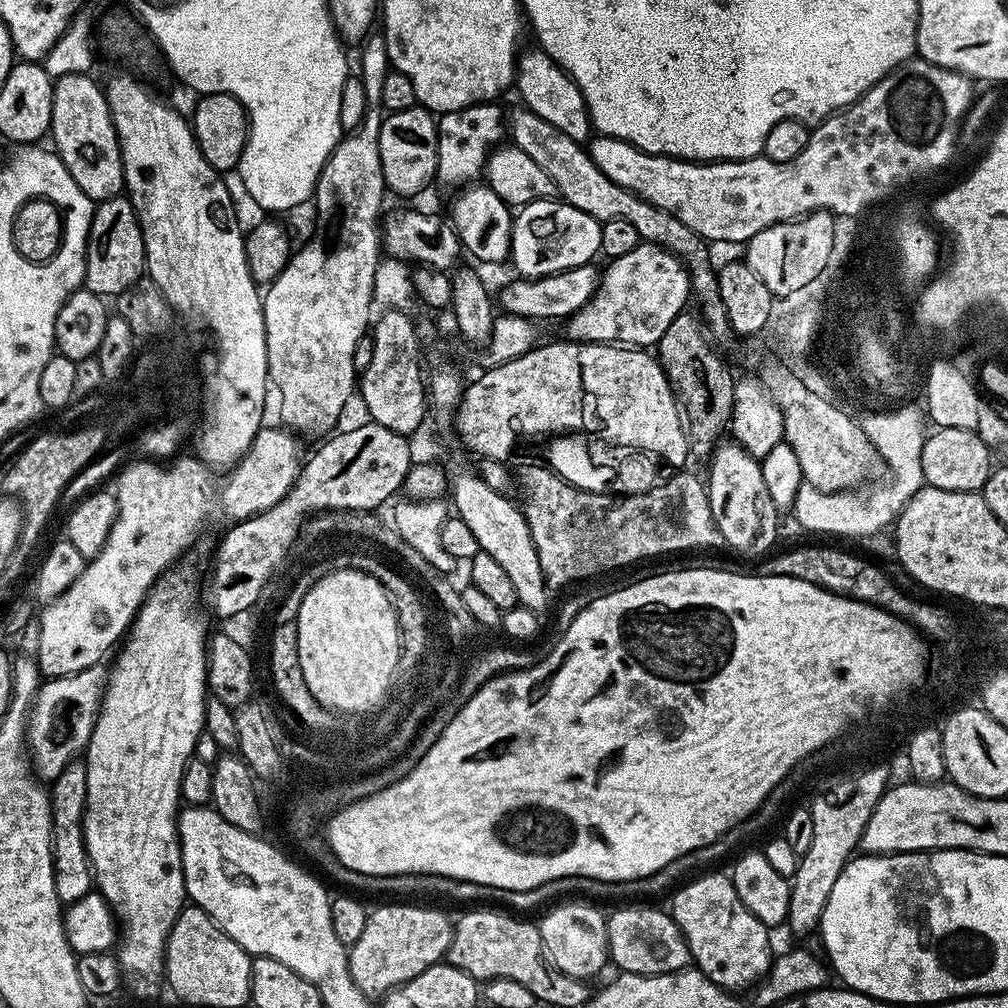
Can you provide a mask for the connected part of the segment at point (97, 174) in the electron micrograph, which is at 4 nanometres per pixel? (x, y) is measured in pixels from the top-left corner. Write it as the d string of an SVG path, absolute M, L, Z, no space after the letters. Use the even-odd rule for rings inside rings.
M82 73L66 74L58 77L52 85L52 126L50 129L50 140L53 140L54 151L62 158L66 170L70 170L70 178L82 186L82 191L91 200L109 200L121 195L125 191L124 167L122 166L122 154L120 153L120 143L116 127L110 114L108 97L105 89L100 88L91 80L92 76Z

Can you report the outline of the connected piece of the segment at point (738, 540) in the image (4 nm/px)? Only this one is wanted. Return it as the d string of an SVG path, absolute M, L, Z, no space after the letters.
M721 442L716 445L710 463L712 465L706 475L708 501L724 544L736 552L745 552L755 558L763 557L776 540L778 509L770 498L770 492L766 490L766 478L762 478L760 460L748 455L735 442Z

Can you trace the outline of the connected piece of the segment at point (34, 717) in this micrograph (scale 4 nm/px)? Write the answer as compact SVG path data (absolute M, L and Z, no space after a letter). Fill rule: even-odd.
M103 665L88 667L70 676L51 677L41 683L25 725L25 745L38 780L50 784L73 759L88 747L93 736L107 671Z

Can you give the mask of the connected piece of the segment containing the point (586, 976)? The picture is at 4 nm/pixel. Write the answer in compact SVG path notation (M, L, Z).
M560 904L557 908L550 909L541 920L538 920L542 946L552 965L558 970L562 970L562 974L585 982L591 981L591 976L598 975L604 967L609 967L610 964L608 959L608 921L605 913L600 913L595 908L597 905L592 904Z

